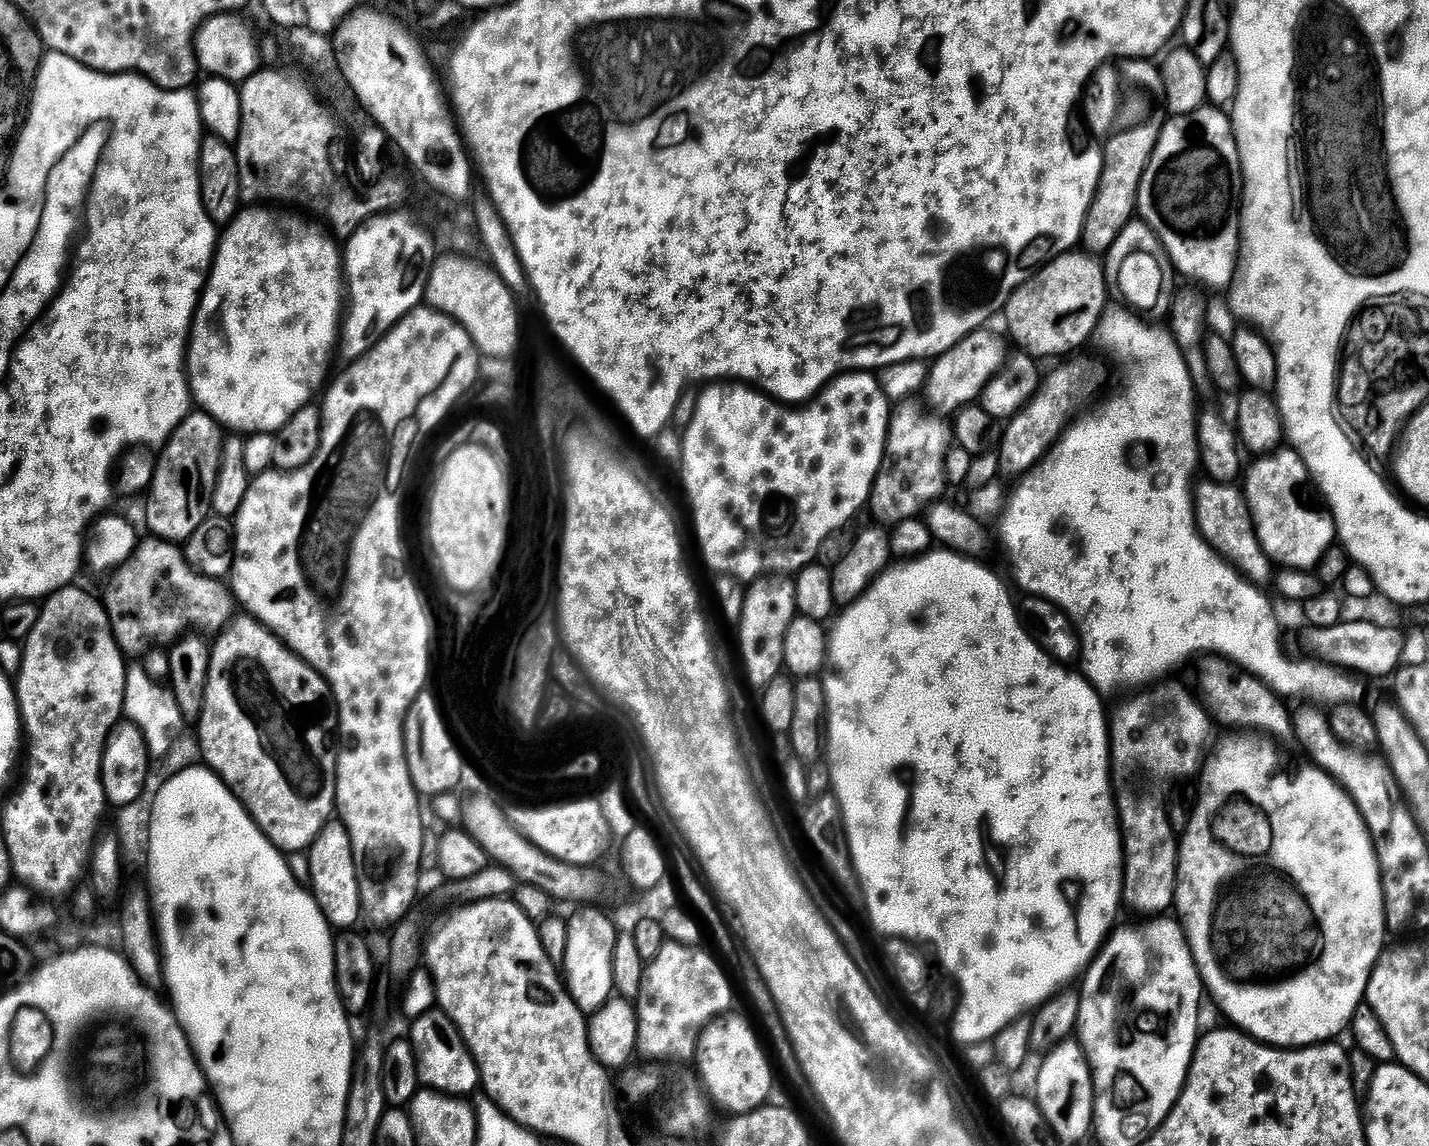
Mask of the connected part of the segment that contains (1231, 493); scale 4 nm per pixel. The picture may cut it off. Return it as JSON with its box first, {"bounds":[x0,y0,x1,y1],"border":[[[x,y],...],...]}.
{"bounds":[1194,479,1274,585],"border":[[[1201,479],[1194,488],[1196,526],[1206,543],[1219,552],[1245,580],[1257,585],[1271,581],[1274,576],[1273,561],[1268,559],[1256,533],[1256,523],[1244,498],[1243,491],[1235,483],[1218,484],[1215,480]]]}

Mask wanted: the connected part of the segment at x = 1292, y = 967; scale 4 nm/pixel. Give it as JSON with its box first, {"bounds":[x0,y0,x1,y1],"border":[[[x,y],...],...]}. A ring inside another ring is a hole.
{"bounds":[1174,740,1386,1050],"border":[[[1230,740],[1213,760],[1211,757],[1207,761],[1199,777],[1200,797],[1196,800],[1192,821],[1184,832],[1184,841],[1181,839],[1178,844],[1174,912],[1184,925],[1184,933],[1188,935],[1188,945],[1205,989],[1233,1020],[1229,1021],[1239,1031],[1269,1046],[1289,1050],[1310,1048],[1313,1044],[1335,1041],[1336,1035],[1351,1025],[1352,1015],[1365,1003],[1368,980],[1376,969],[1380,953],[1386,948],[1384,881],[1380,859],[1376,857],[1376,848],[1372,843],[1373,833],[1368,831],[1356,801],[1322,768],[1307,766],[1301,772],[1280,772],[1280,756],[1271,748],[1273,745],[1268,744],[1260,740]]]}

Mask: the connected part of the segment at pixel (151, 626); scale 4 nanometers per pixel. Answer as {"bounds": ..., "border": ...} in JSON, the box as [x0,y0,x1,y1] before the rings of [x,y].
{"bounds":[106,539,238,653],"border":[[[147,539],[137,543],[132,557],[119,569],[106,599],[112,633],[121,652],[143,653],[159,645],[156,644],[159,640],[175,642],[189,630],[209,628],[216,634],[227,628],[238,608],[231,587],[225,581],[223,584],[220,578],[213,578],[193,567],[189,557],[185,553],[183,556],[175,543]]]}

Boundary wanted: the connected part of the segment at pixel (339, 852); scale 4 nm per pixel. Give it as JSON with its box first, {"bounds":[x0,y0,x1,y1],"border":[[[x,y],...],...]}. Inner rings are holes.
{"bounds":[307,822,362,930],"border":[[[329,822],[318,834],[318,838],[307,849],[308,876],[312,879],[310,891],[316,897],[318,906],[323,910],[329,924],[336,930],[352,930],[362,920],[360,907],[361,869],[354,858],[350,834],[342,822]]]}

